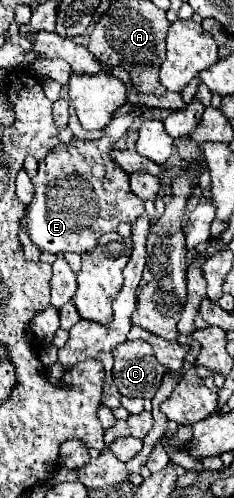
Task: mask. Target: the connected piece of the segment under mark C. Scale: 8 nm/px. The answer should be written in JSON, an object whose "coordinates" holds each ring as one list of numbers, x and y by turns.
{"coordinates":[[145,340,123,342,113,348,113,384,121,396,153,398,165,376,165,368,153,356,153,348]]}

